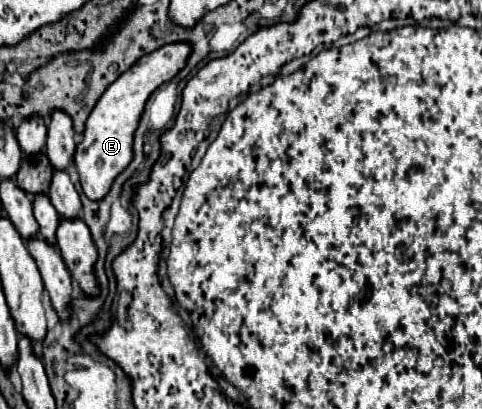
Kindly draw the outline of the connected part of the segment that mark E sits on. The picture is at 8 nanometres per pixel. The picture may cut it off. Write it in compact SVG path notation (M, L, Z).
M164 44L142 56L128 72L124 72L116 82L112 82L102 98L96 102L94 110L90 112L82 140L76 146L74 166L78 170L78 178L82 184L84 194L90 200L100 200L110 190L112 180L130 164L132 160L132 134L138 126L140 114L144 110L144 102L148 96L164 82L170 82L188 62L192 54L192 44Z

